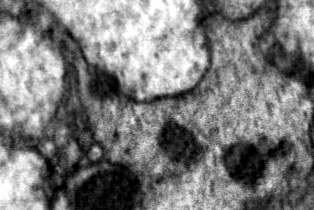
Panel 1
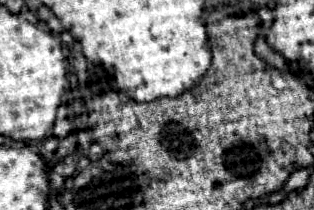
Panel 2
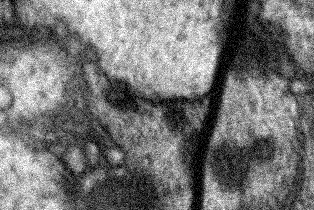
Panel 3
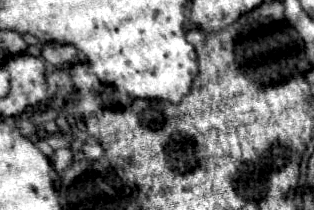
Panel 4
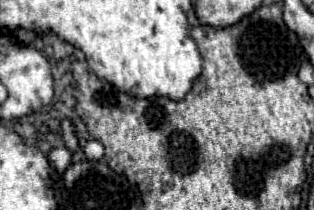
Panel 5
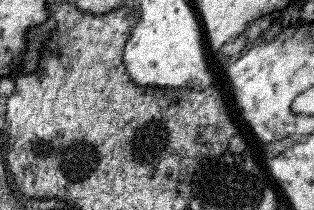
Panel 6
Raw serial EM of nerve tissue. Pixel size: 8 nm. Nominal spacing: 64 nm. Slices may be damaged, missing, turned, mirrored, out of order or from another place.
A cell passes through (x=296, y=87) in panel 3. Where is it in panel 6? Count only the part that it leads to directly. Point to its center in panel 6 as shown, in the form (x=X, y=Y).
(x=5, y=86)

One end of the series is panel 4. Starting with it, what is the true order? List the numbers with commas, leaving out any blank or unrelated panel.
4, 5, 3, 6, 1, 2

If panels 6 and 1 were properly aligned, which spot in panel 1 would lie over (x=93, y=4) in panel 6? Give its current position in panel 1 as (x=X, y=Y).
(x=239, y=13)

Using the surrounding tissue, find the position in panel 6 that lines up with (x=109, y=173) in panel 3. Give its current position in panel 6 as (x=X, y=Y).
(x=240, y=161)

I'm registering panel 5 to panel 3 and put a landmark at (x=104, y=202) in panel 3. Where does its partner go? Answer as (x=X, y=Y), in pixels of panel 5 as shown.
(x=87, y=198)

